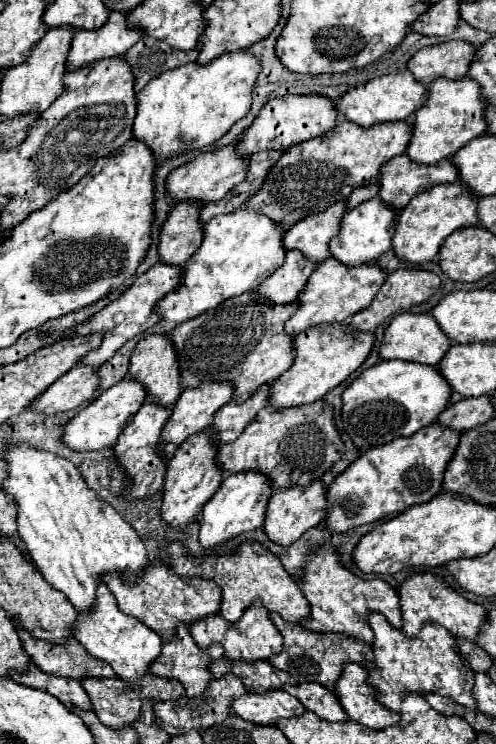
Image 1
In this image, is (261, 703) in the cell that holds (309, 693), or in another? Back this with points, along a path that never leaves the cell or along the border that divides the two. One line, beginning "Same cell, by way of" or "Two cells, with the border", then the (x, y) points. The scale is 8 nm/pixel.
Two cells, with the border (283, 689), (286, 692), (288, 692), (288, 694), (294, 696), (294, 698), (297, 698), (304, 705), (304, 708), (306, 708), (307, 711)

